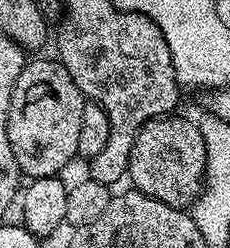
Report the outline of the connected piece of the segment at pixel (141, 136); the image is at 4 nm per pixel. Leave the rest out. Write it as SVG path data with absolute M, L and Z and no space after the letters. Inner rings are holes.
M176 113L151 119L138 133L130 149L127 178L143 195L154 197L171 207L191 208L204 189L206 141L202 141L199 122L179 119Z

